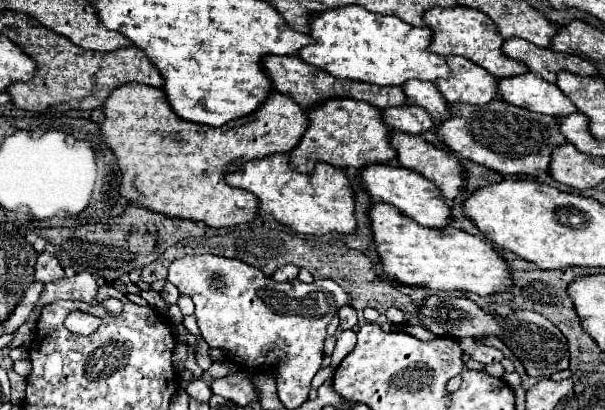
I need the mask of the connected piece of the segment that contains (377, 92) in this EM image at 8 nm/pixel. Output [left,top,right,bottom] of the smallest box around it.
[262,55,406,109]

